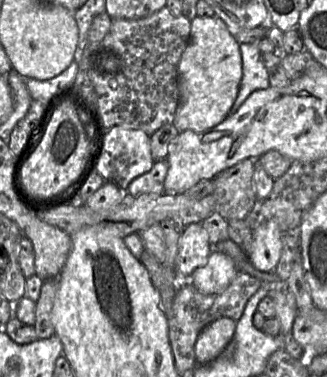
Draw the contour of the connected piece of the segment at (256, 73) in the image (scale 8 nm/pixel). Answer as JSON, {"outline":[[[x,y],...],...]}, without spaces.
{"outline":[[[260,40],[253,43],[240,44],[243,75],[239,93],[230,114],[237,112],[254,91],[270,87],[268,69],[260,59],[259,43]]]}

